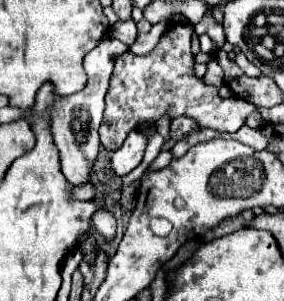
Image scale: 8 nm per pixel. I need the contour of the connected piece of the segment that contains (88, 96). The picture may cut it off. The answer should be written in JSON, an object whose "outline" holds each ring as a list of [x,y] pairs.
{"outline":[[[105,34],[101,38],[101,42],[85,56],[83,68],[87,74],[87,84],[81,92],[71,94],[71,96],[57,96],[53,92],[53,84],[45,82],[35,96],[35,104],[31,106],[33,114],[49,112],[49,130],[51,130],[55,146],[59,150],[61,170],[63,170],[65,178],[71,182],[71,186],[81,186],[87,182],[93,160],[97,158],[97,152],[99,152],[97,130],[103,120],[103,98],[107,94],[109,78],[113,74],[113,62],[115,62],[117,54],[121,54],[125,50],[127,50],[127,46],[123,42],[119,42],[111,34]]]}

